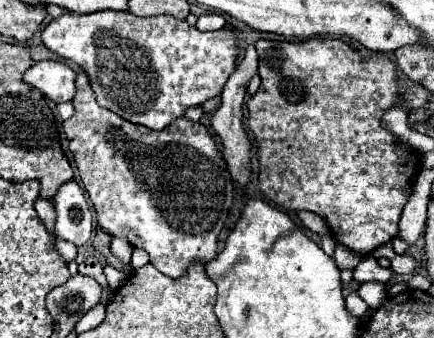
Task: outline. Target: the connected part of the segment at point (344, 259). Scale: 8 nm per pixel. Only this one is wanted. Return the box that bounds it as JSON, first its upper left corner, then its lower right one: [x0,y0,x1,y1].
[334,243,363,270]

